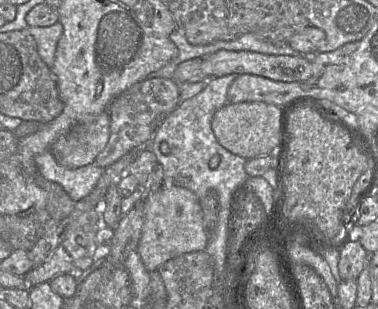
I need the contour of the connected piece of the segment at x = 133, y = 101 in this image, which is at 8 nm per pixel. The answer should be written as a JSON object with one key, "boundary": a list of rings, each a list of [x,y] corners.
{"boundary":[[[198,57],[179,64],[171,79],[146,78],[123,91],[109,105],[109,140],[94,163],[98,167],[106,169],[131,149],[143,148],[148,145],[162,118],[173,111],[180,103],[179,85],[208,79],[203,71],[203,58]]]}

